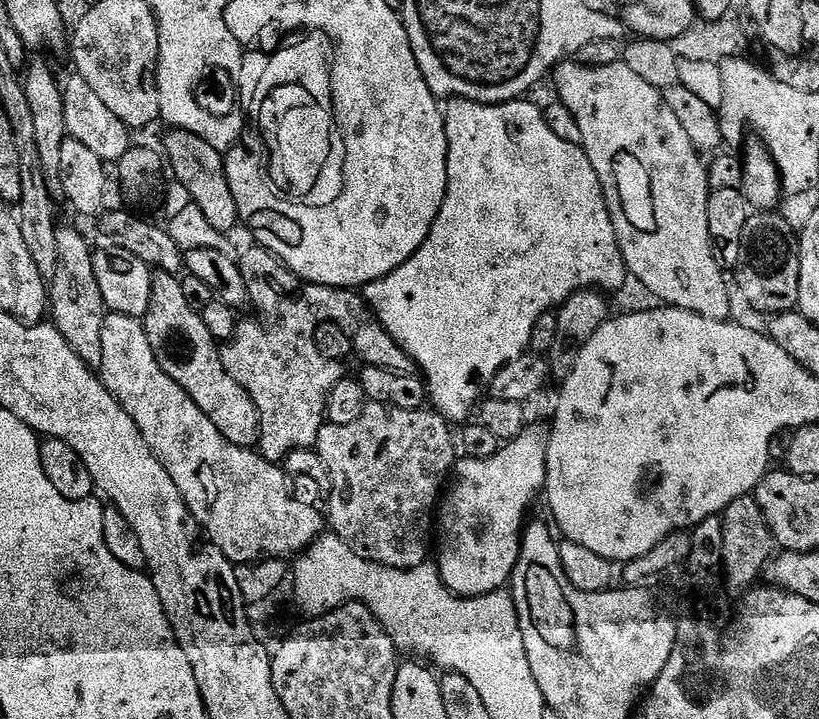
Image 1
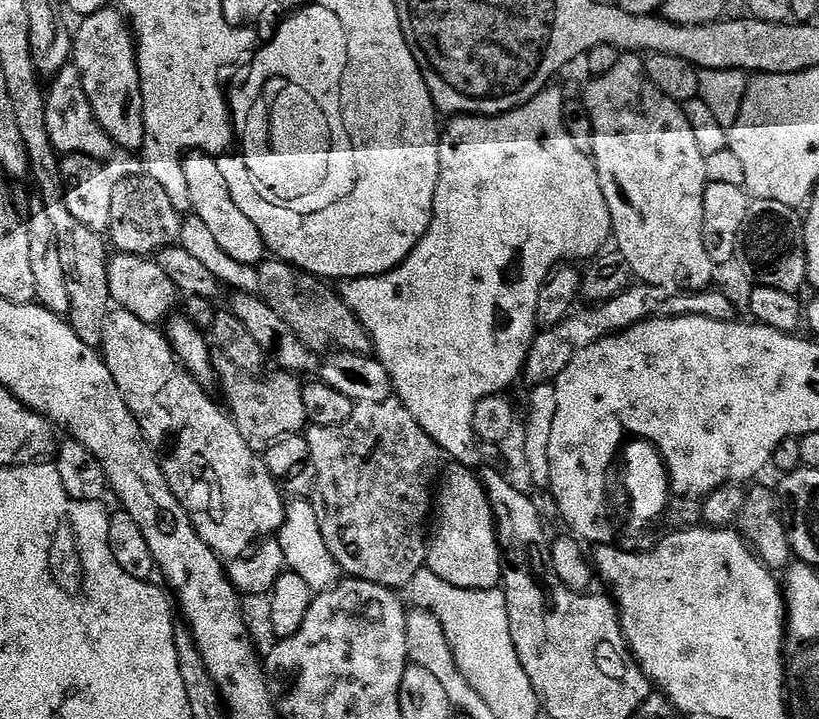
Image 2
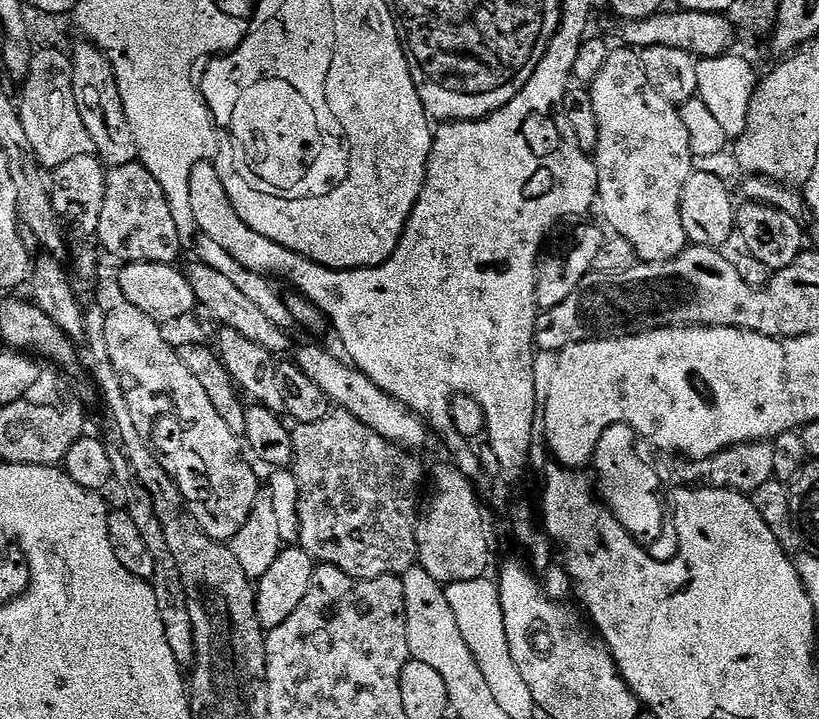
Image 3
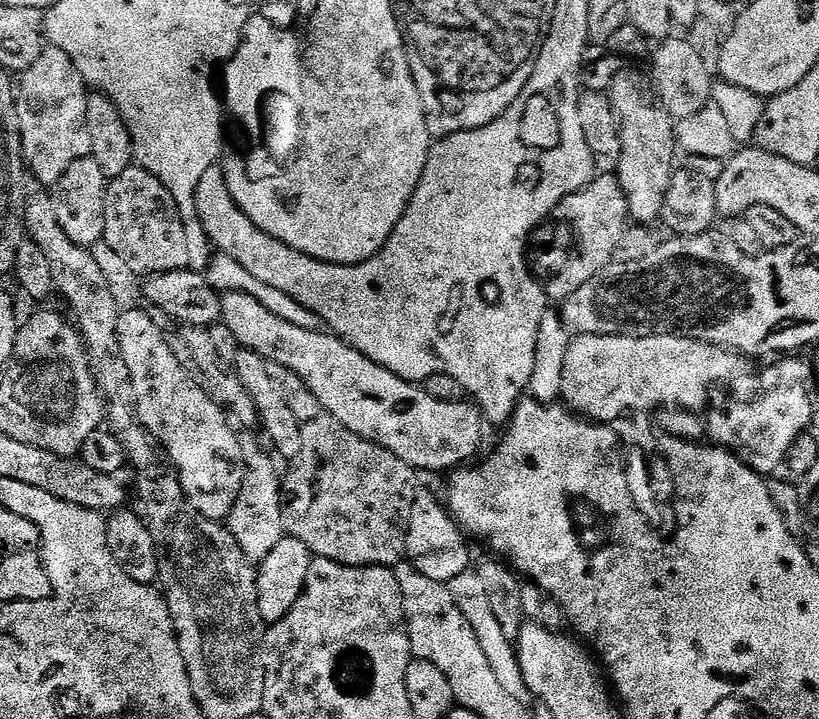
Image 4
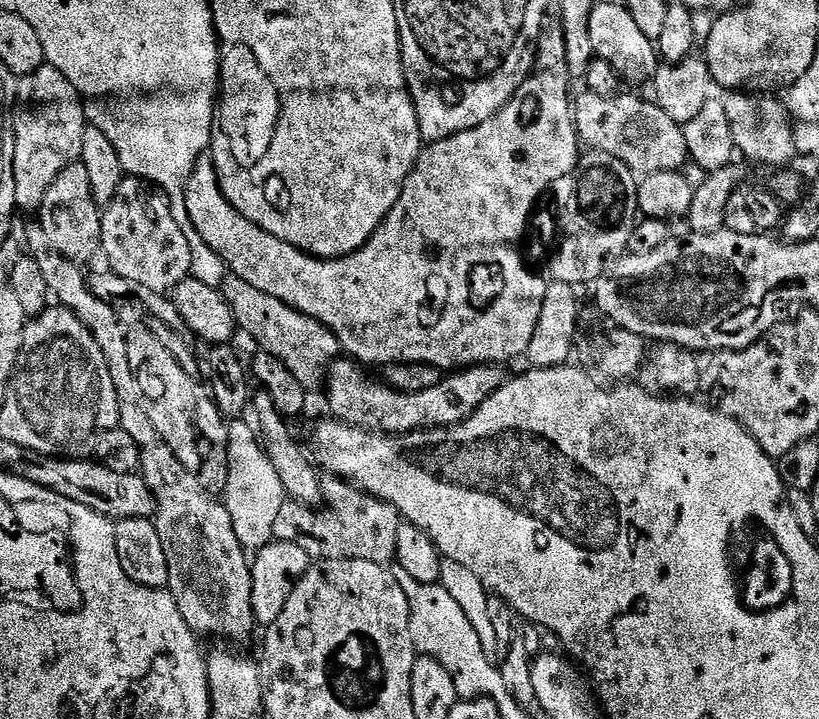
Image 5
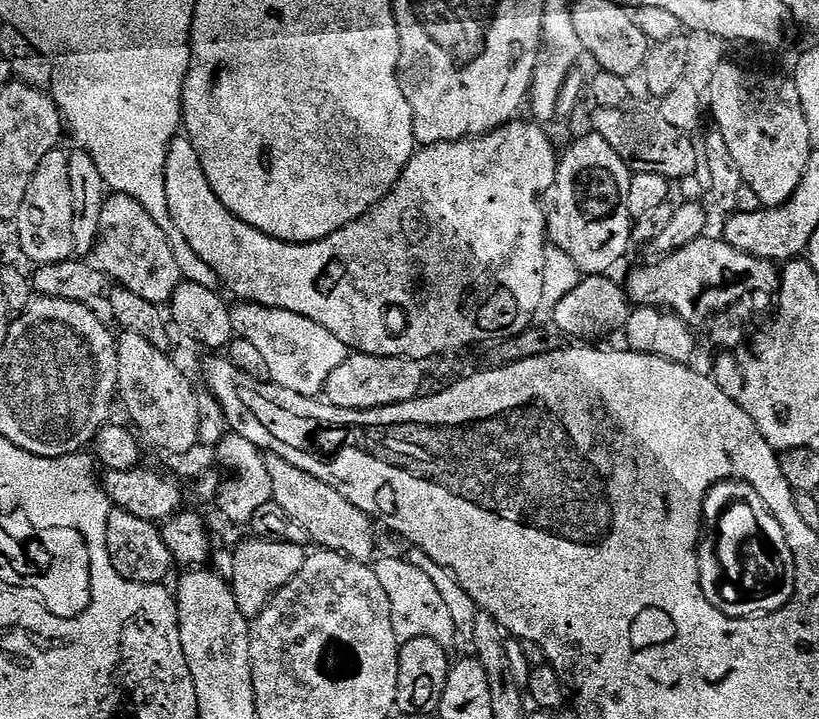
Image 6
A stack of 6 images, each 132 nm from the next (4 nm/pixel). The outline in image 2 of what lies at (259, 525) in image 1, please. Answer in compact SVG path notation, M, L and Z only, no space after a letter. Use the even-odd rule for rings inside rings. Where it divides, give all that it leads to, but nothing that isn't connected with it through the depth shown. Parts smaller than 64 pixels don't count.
M116 310L108 317L102 355L118 390L126 398L126 406L130 406L136 415L144 437L152 445L170 490L174 490L181 506L188 511L192 525L206 546L213 548L221 558L235 558L245 555L257 542L279 533L286 511L281 485L267 468L265 457L253 451L243 440L231 415L208 397L206 389L177 360L167 335L157 325L142 322L142 318L129 312Z

